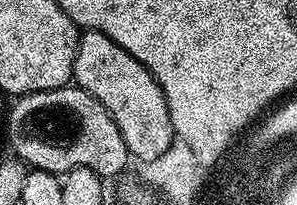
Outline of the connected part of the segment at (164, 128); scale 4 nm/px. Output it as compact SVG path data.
M83 30L79 34L73 82L108 109L116 121L116 129L120 129L120 137L124 137L124 145L135 160L139 159L139 164L156 161L175 141L168 101L156 77L152 77L152 73L148 73L132 53L120 49L120 45L104 33Z

